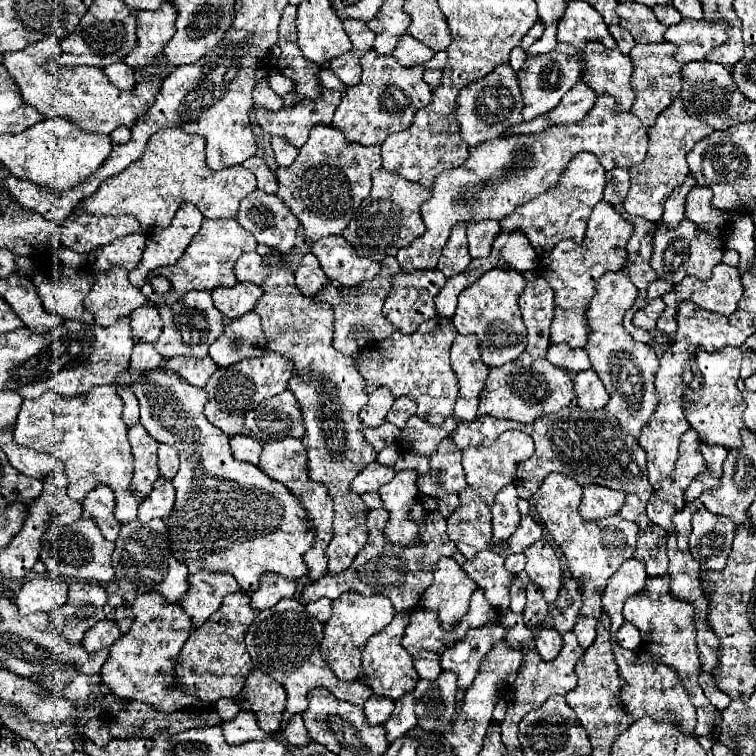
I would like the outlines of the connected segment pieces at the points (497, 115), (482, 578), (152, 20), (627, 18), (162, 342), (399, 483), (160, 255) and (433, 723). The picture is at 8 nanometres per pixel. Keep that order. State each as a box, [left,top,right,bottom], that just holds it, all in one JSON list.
[[457,64,523,146],[463,550,513,610],[125,2,177,68],[617,2,667,44],[155,290,223,358],[379,470,423,546],[129,202,203,288],[415,672,457,732]]

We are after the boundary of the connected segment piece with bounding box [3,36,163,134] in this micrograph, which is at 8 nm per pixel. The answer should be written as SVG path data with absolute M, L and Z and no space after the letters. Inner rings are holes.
M47 38L39 44L31 44L19 52L7 52L3 66L9 70L11 78L21 90L21 96L27 104L31 104L43 118L55 118L65 116L73 126L77 126L83 132L91 134L111 134L119 126L133 128L135 122L147 114L151 108L155 96L159 94L163 78L159 76L147 76L141 82L137 82L131 90L119 90L115 84L109 82L105 72L95 66L75 66L75 68L63 68L57 74L47 74L45 64L47 60L53 60L61 52L59 40Z

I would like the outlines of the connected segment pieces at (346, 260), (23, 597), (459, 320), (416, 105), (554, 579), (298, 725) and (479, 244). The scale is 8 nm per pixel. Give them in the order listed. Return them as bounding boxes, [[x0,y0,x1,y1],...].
[[313,236,379,286],[15,576,67,616],[453,268,527,366],[331,50,431,146],[523,540,563,604],[277,714,309,748],[467,220,499,258]]

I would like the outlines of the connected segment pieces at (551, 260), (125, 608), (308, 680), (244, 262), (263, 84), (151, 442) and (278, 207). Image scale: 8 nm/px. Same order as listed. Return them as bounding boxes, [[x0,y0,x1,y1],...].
[[537,200,633,348],[105,518,189,632],[245,598,373,714],[235,252,271,284],[253,80,283,112],[129,424,159,498],[237,190,299,254]]

